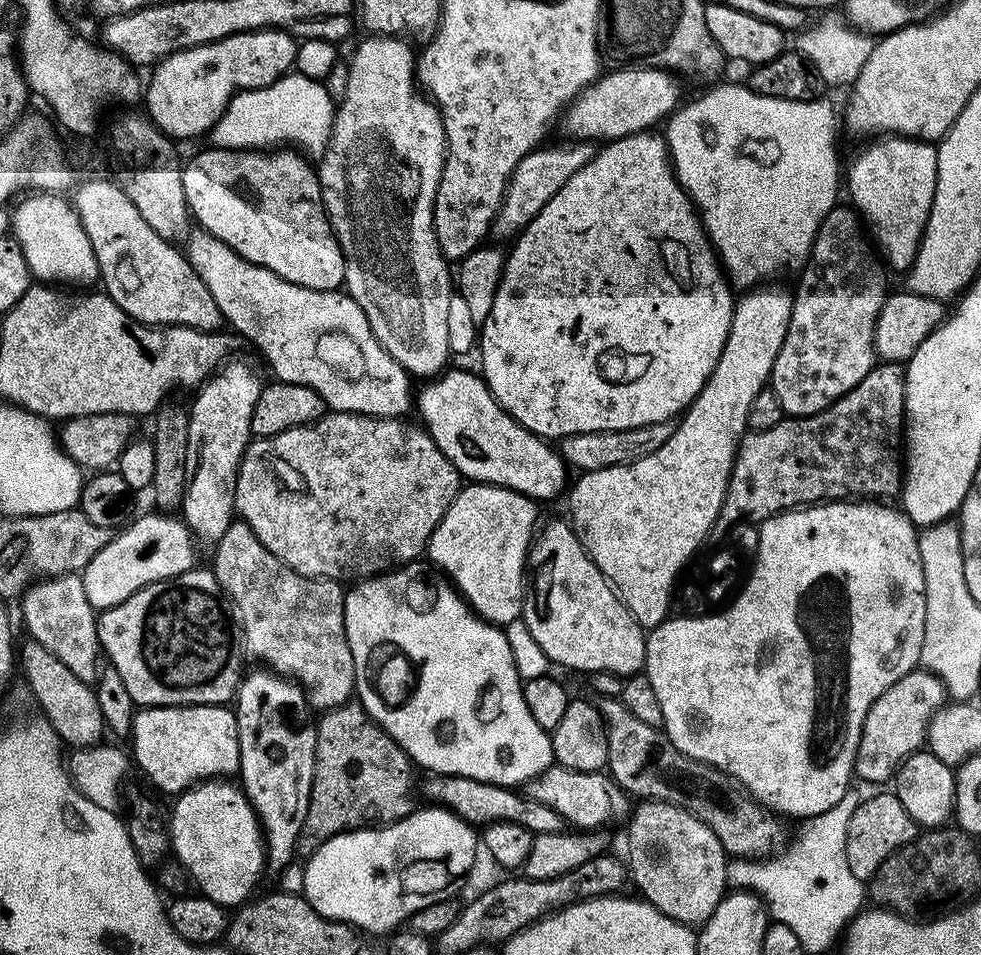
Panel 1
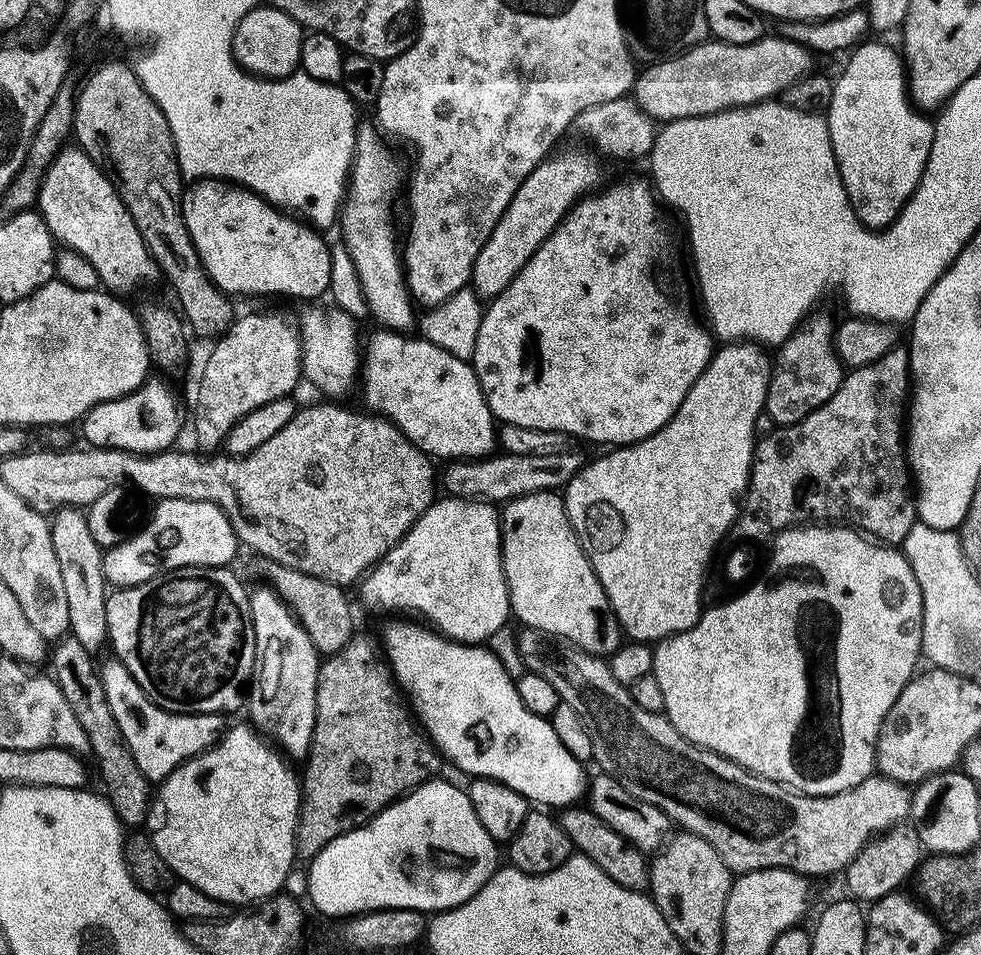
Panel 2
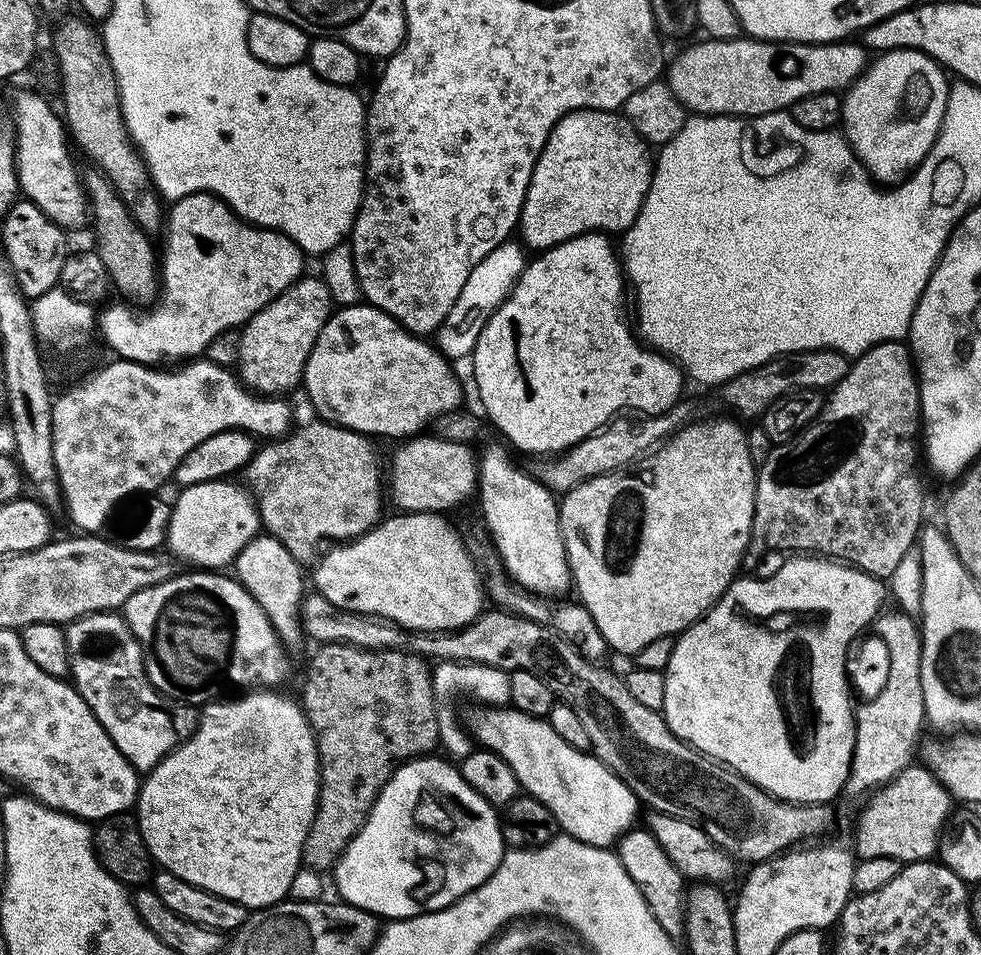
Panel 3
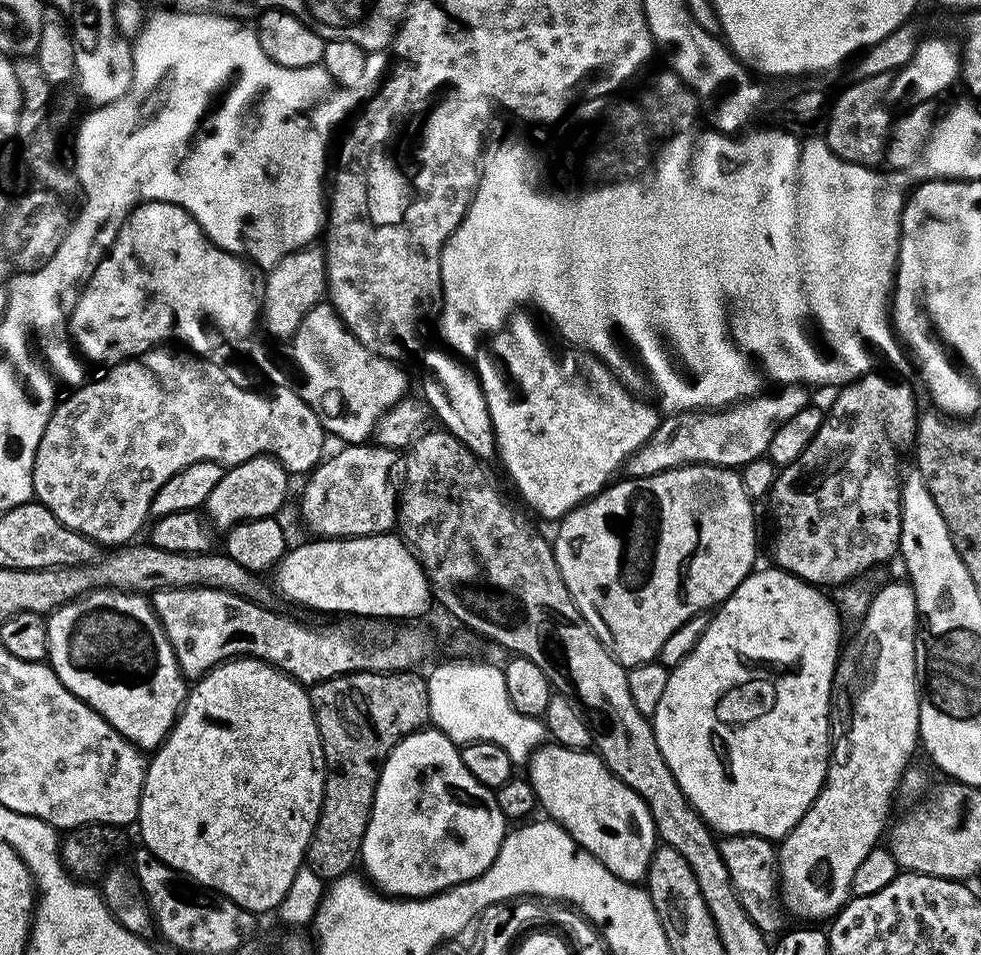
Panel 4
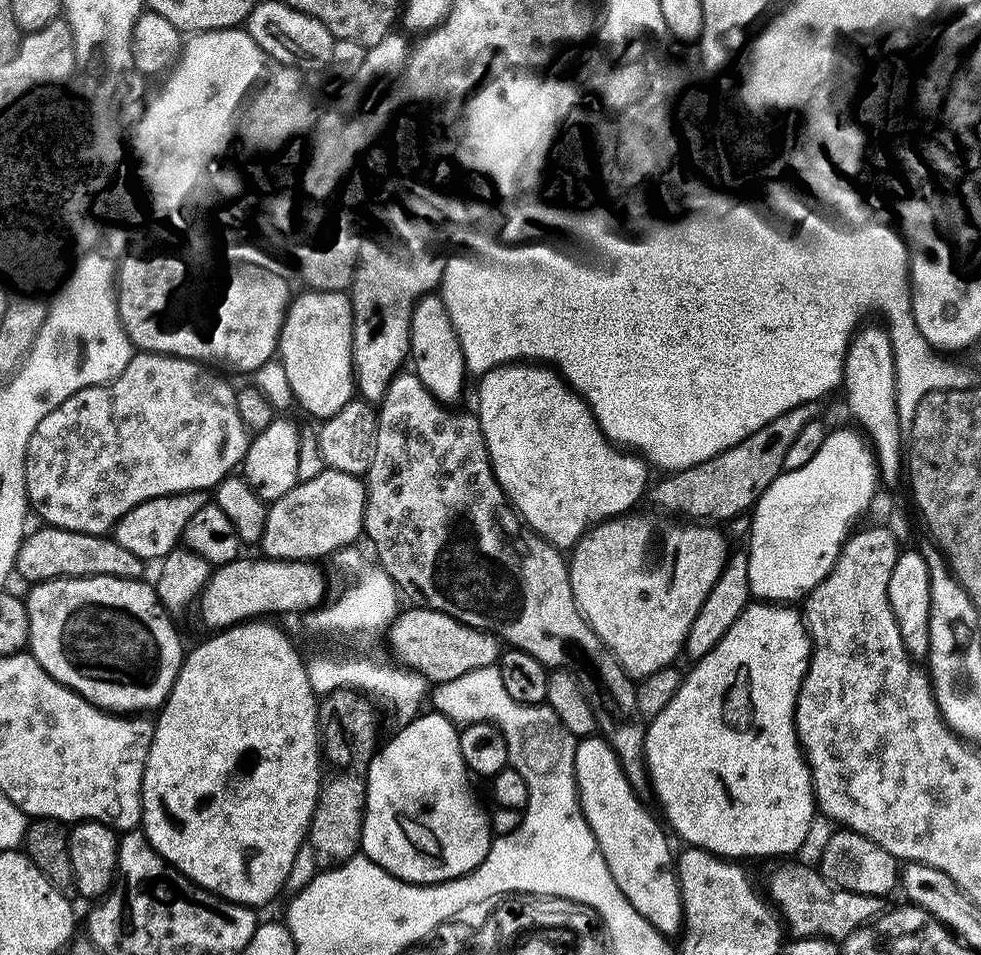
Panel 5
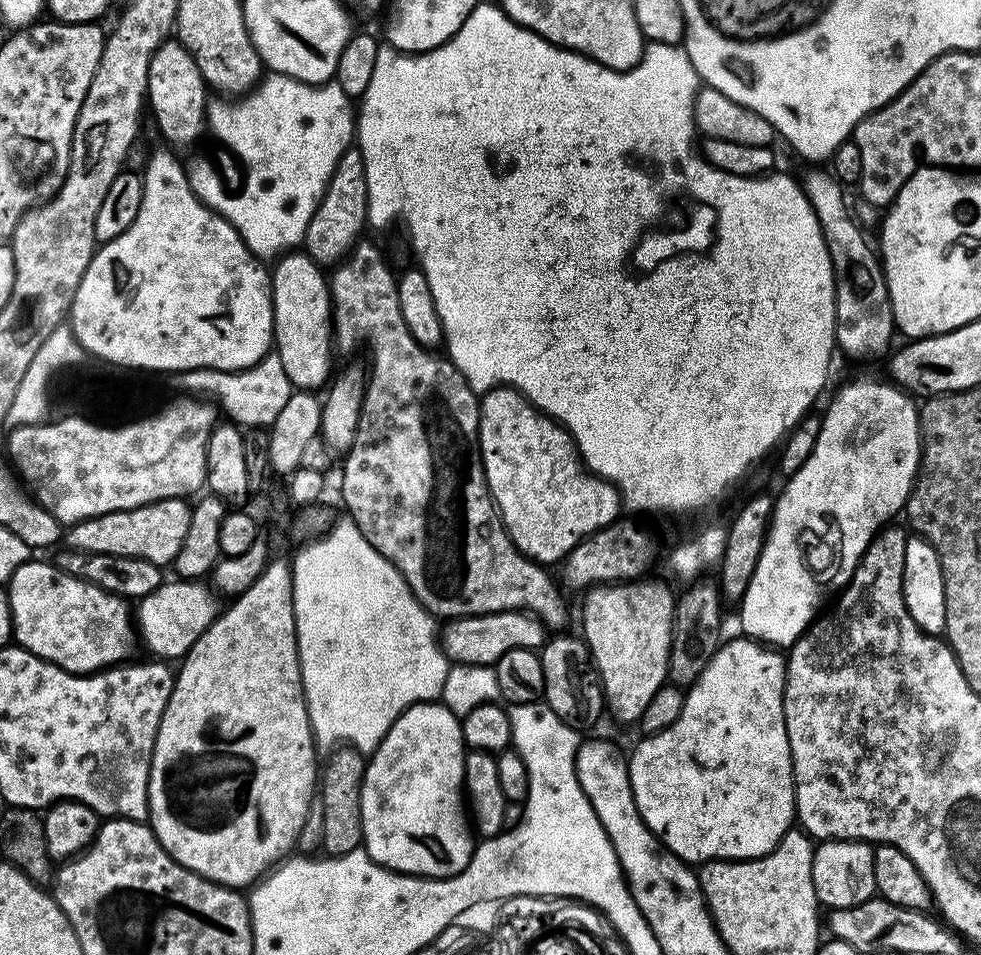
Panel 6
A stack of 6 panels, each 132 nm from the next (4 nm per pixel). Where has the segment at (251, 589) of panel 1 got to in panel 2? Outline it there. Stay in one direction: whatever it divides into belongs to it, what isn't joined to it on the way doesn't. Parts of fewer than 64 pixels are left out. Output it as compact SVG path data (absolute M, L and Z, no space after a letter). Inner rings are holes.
M271 562L263 565L264 576L269 585L275 588L280 599L292 609L293 616L300 621L300 625L310 634L317 652L321 654L335 654L346 646L354 635L352 629L352 608L348 605L348 596L343 587L331 584L322 578L314 578L310 574L296 572L281 564Z

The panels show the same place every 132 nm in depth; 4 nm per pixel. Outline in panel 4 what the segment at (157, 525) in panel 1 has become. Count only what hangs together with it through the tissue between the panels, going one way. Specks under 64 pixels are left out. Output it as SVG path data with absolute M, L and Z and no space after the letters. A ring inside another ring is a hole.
M262 456L245 464L229 467L218 486L210 490L206 501L209 516L207 519L212 519L221 530L227 530L241 520L255 520L258 516L273 515L277 511L275 508L282 507L288 496L288 480L289 473L271 456Z

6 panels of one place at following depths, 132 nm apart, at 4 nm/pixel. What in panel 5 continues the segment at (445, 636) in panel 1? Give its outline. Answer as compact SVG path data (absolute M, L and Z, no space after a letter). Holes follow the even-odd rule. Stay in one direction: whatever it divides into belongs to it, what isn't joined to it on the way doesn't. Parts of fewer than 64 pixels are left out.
M599 734L583 737L576 745L576 795L580 797L580 809L594 834L596 844L601 848L602 854L608 863L610 874L613 875L614 882L618 884L618 890L654 926L663 936L675 937L676 932L681 931L684 923L684 907L680 897L680 883L676 877L676 865L674 863L674 848L668 845L668 840L664 837L665 829L661 821L651 816L646 809L640 805L641 797L630 786L626 774L622 770L619 758L614 754L614 750L608 741Z

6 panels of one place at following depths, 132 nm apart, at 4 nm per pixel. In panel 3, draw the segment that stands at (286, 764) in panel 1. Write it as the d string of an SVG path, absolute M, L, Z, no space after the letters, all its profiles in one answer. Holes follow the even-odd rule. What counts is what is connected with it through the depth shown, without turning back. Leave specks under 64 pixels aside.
M258 534L236 556L235 568L234 576L239 587L245 588L258 602L258 606L262 606L266 618L280 635L281 644L291 646L302 640L300 605L306 595L306 589L304 589L306 576L300 573L301 561L295 560L290 550L286 550L286 546L278 542L278 538Z

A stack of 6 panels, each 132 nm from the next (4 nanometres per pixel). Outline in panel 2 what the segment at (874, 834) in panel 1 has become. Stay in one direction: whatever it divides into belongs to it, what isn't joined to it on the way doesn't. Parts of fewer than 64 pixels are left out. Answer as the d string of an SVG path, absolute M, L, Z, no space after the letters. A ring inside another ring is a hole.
M897 826L868 841L868 845L849 862L842 879L848 887L847 895L857 902L875 902L897 891L922 863L922 847L912 826Z

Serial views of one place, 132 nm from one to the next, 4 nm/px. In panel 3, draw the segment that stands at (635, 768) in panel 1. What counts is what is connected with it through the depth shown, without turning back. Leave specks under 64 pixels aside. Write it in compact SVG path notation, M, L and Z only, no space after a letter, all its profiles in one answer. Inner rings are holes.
M319 594L305 595L300 605L300 622L305 637L321 644L352 644L356 648L367 648L370 652L385 650L404 650L423 656L429 661L463 662L466 664L485 664L491 668L500 668L509 674L516 670L526 670L538 674L550 686L561 704L568 704L578 714L582 726L590 738L591 755L596 756L612 771L636 796L641 805L649 804L652 812L665 812L678 818L686 818L701 828L720 848L728 852L737 861L748 860L749 865L760 864L771 856L779 856L813 838L820 838L832 824L831 807L828 804L789 804L787 800L778 800L774 796L749 783L731 768L704 755L697 748L679 740L668 729L663 715L654 710L646 710L626 690L623 679L615 676L608 668L599 668L599 663L583 656L574 645L557 636L555 632L542 624L535 624L521 616L503 610L485 611L479 619L467 624L459 632L438 632L435 634L413 634L394 624L379 618L363 616L360 612L347 612L345 608L334 606L330 598ZM927 766L916 767L902 769L895 780L880 786L867 797L868 805L856 820L854 852L860 860L894 858L905 865L931 860L937 855L945 831L944 823L952 812L954 801Z

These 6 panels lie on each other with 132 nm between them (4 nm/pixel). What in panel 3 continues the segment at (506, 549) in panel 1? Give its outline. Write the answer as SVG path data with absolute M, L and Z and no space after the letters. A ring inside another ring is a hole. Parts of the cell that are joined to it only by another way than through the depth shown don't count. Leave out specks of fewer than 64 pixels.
M406 512L395 514L389 518L381 519L380 523L372 528L371 531L357 536L354 540L337 543L324 557L319 557L320 565L316 568L316 573L310 576L310 580L316 583L315 591L319 595L330 598L334 606L345 608L347 612L360 612L363 616L379 618L389 624L394 624L398 628L403 628L413 634L435 634L438 632L459 632L467 624L472 624L479 619L486 608L486 584L482 579L482 572L476 569L476 564L472 561L472 556L468 553L468 548L464 545L464 540L460 537L460 532L452 524L447 524L443 515L435 512Z

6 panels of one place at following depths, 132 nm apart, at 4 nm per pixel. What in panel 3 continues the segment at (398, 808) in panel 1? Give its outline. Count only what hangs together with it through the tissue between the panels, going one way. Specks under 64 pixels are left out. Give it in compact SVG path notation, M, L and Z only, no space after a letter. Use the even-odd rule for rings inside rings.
M321 644L304 672L302 707L308 725L316 733L316 749L320 755L320 797L316 803L314 822L302 846L303 867L324 874L335 869L348 844L372 813L374 802L386 782L401 764L417 756L437 751L440 744L440 723L436 717L438 703L432 693L432 672L429 661L407 650L370 652L352 644Z

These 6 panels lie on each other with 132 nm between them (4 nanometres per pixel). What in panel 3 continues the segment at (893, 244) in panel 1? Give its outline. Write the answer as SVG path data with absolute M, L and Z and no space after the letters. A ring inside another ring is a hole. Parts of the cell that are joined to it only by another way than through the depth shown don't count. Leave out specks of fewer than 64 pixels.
M916 48L879 53L852 81L842 96L842 135L877 185L899 185L924 161L940 133L949 91L945 69Z

